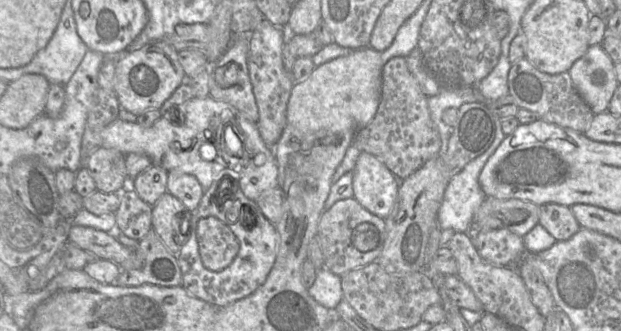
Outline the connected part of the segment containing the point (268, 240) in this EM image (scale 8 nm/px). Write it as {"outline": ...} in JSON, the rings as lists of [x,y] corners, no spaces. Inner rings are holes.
{"outline":[[[221,179],[214,181],[210,187],[204,191],[198,207],[191,211],[189,232],[187,239],[181,247],[177,256],[177,261],[182,272],[182,287],[192,296],[205,301],[216,308],[226,307],[235,301],[251,295],[266,280],[276,259],[278,247],[278,233],[275,225],[268,221],[255,201],[248,199],[238,185],[237,180],[227,183],[228,186],[223,191],[224,204],[234,202],[237,208],[241,209],[241,215],[237,222],[227,219],[220,207],[217,198],[219,183],[232,179]],[[231,191],[231,194],[228,194]],[[215,217],[225,222],[239,242],[239,251],[233,262],[219,272],[210,271],[205,268],[199,254],[196,227],[200,219]]]}

